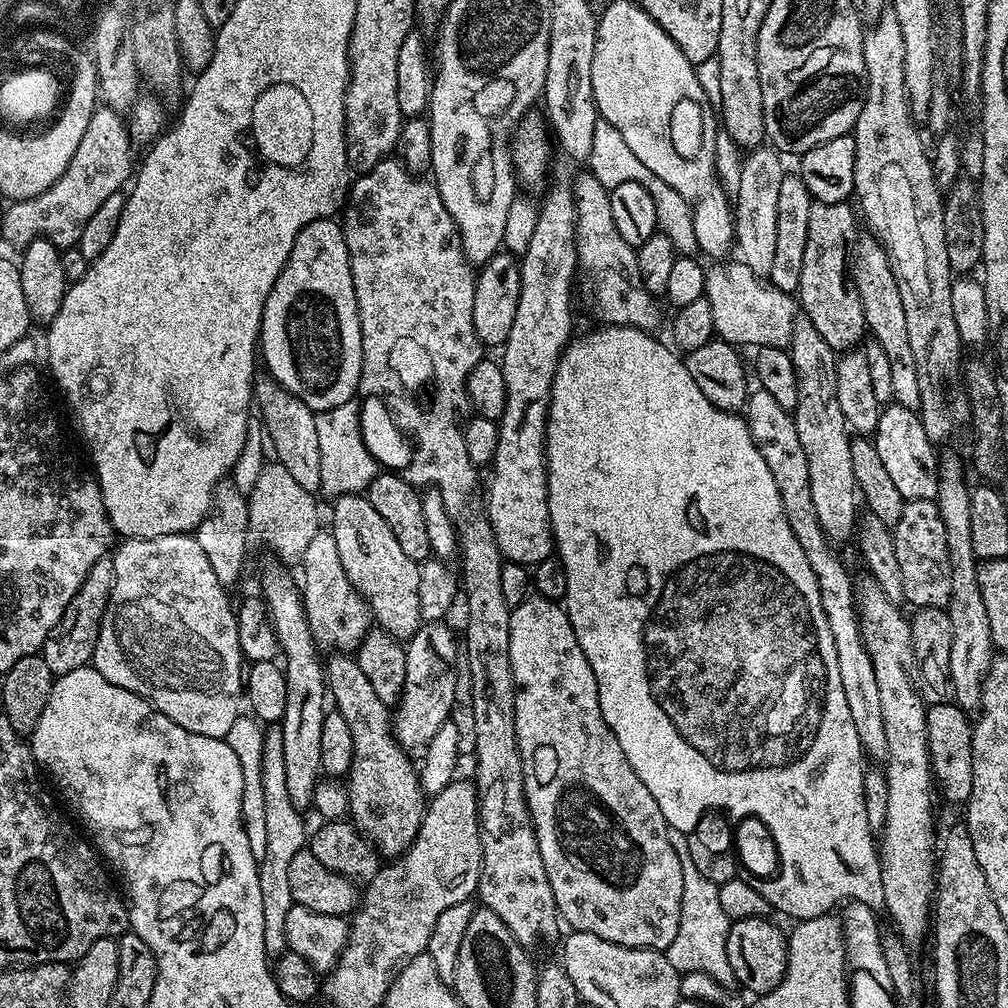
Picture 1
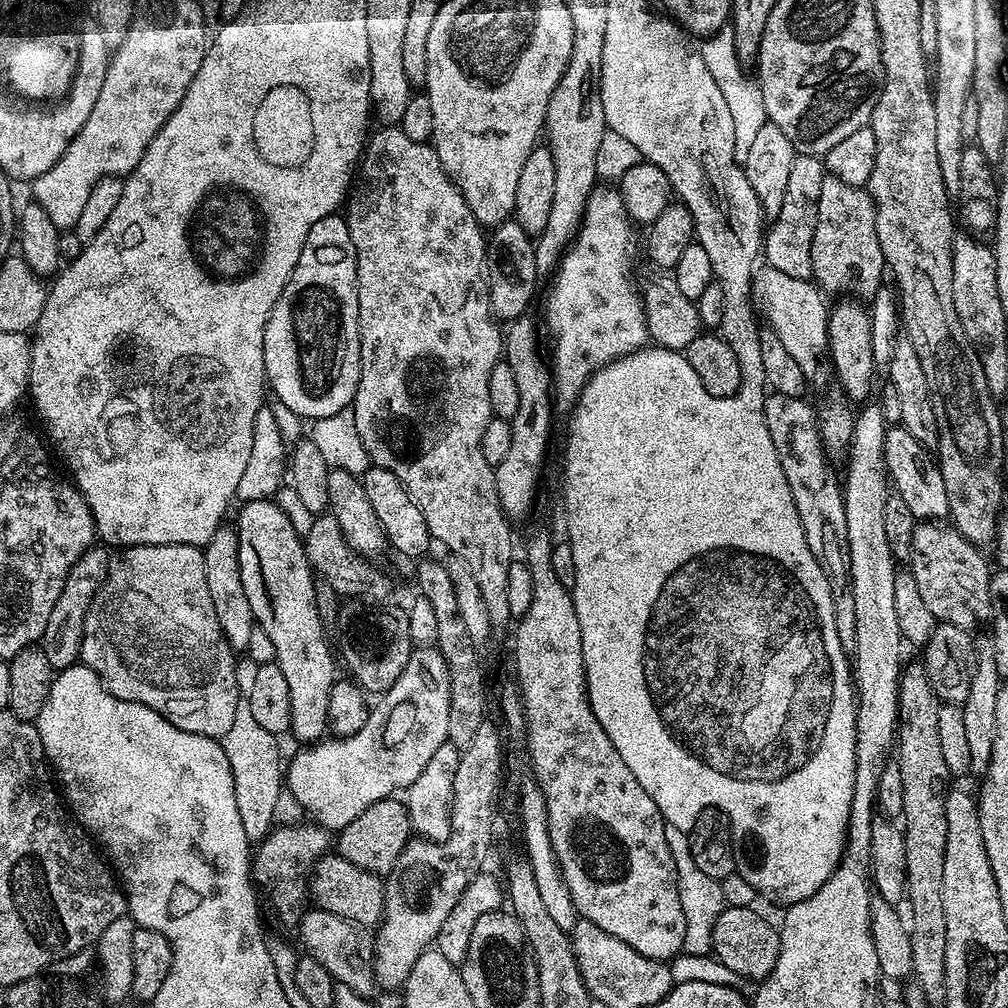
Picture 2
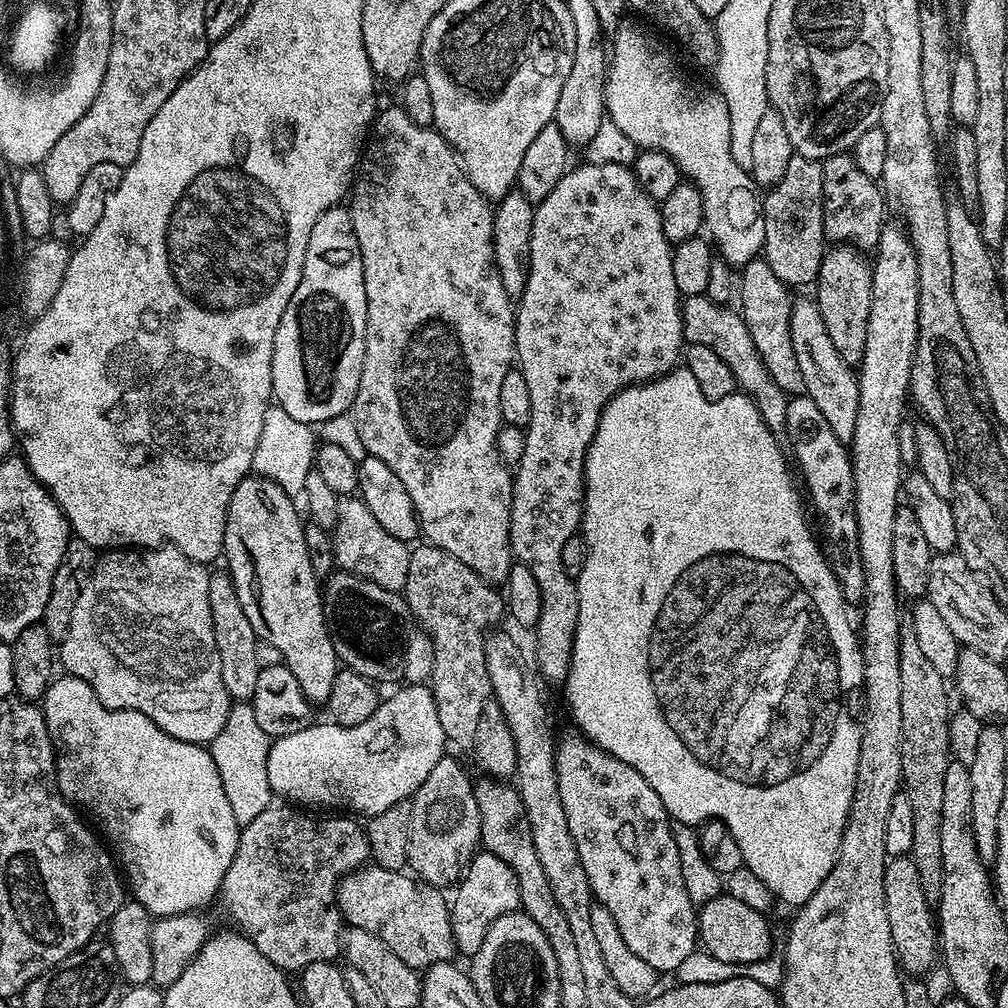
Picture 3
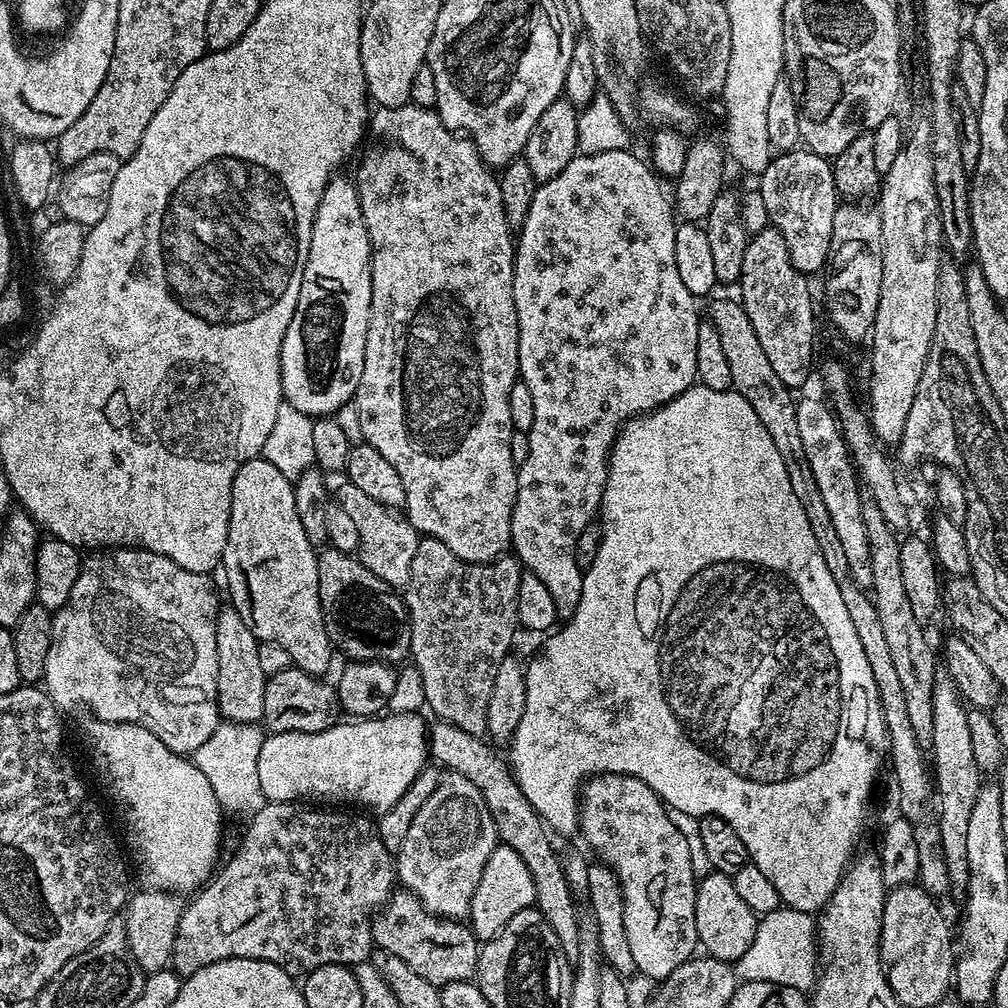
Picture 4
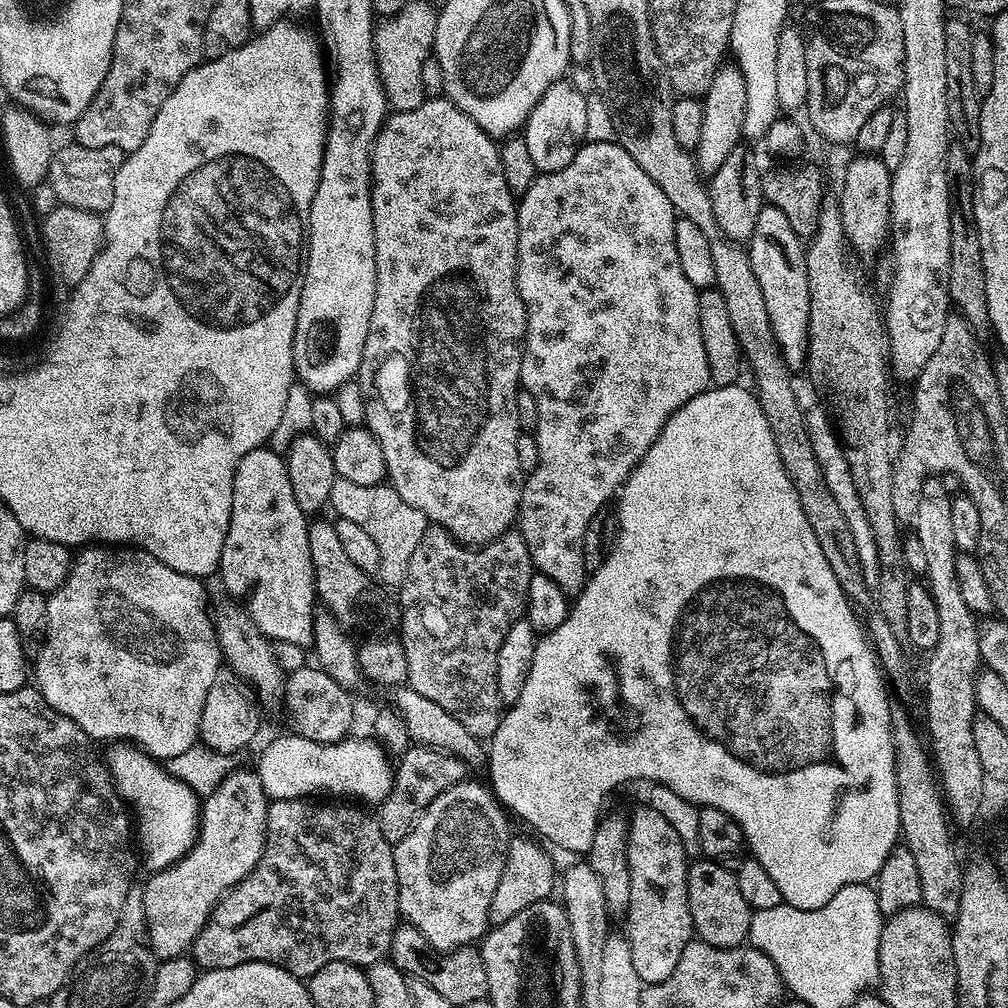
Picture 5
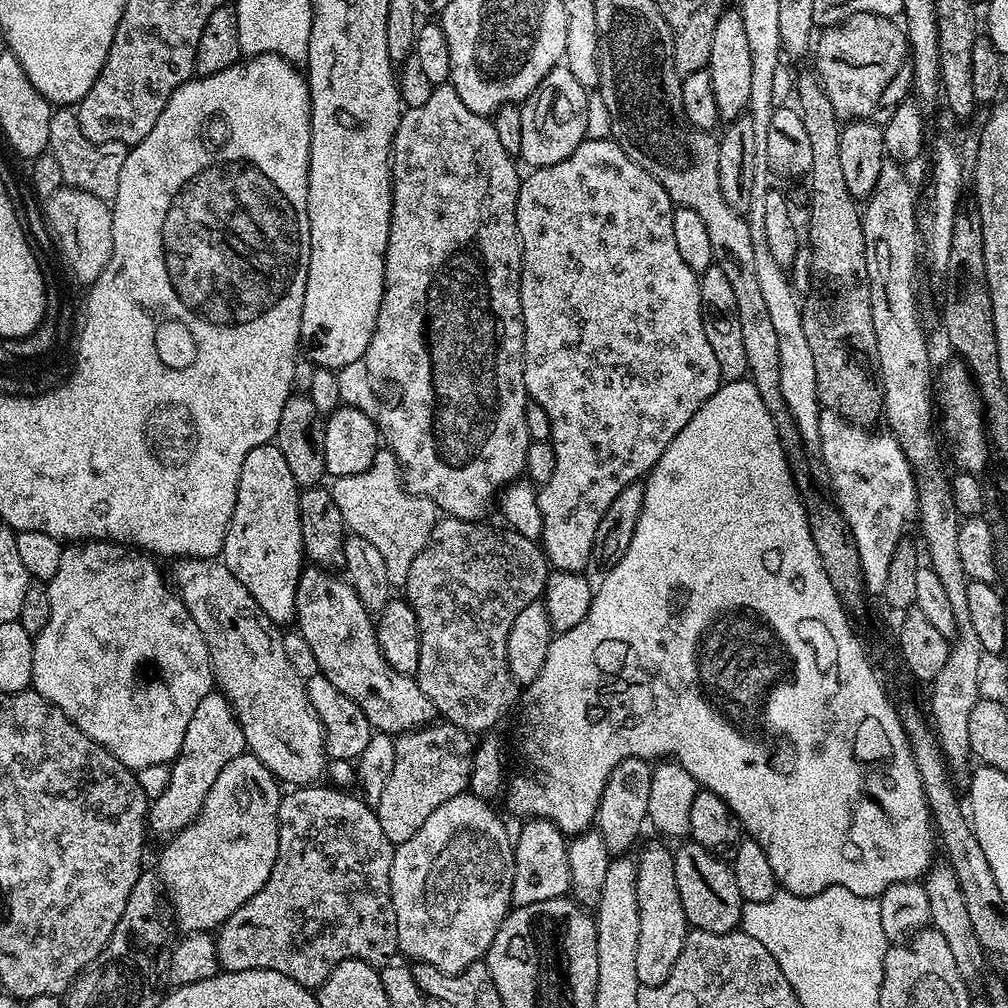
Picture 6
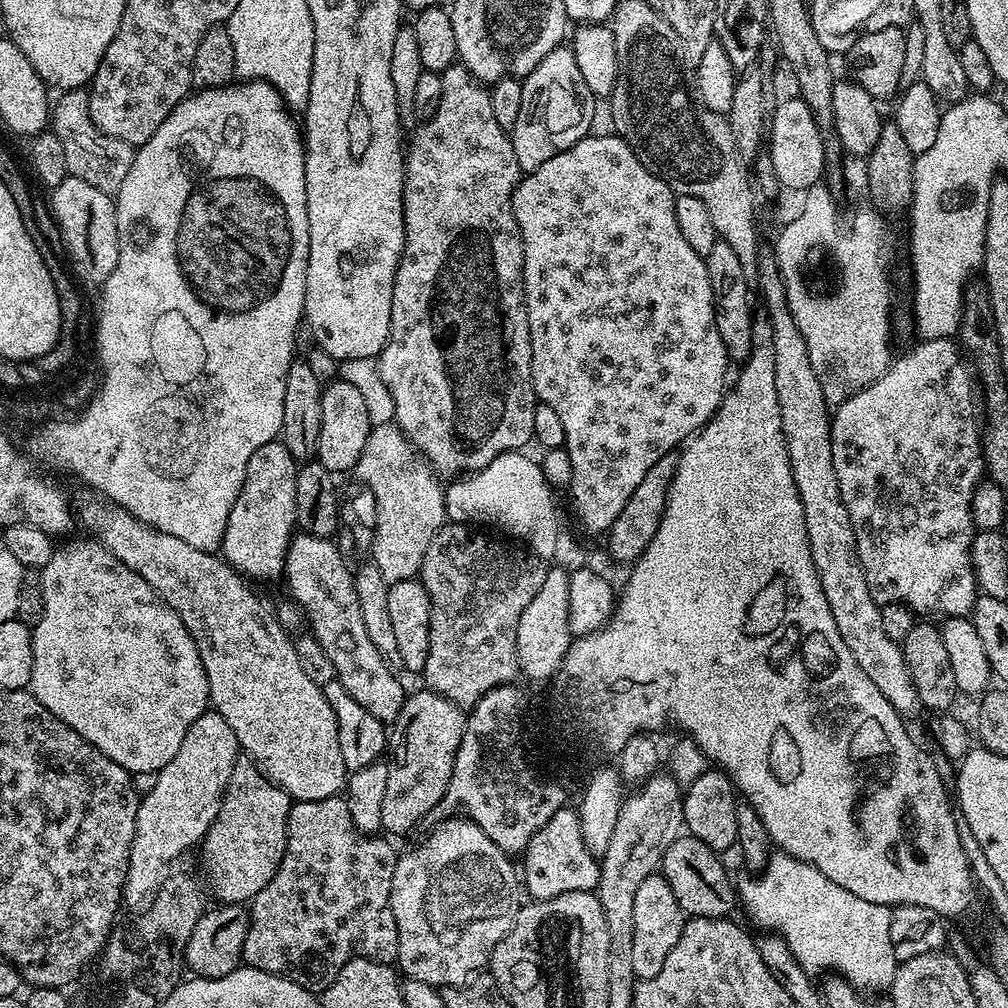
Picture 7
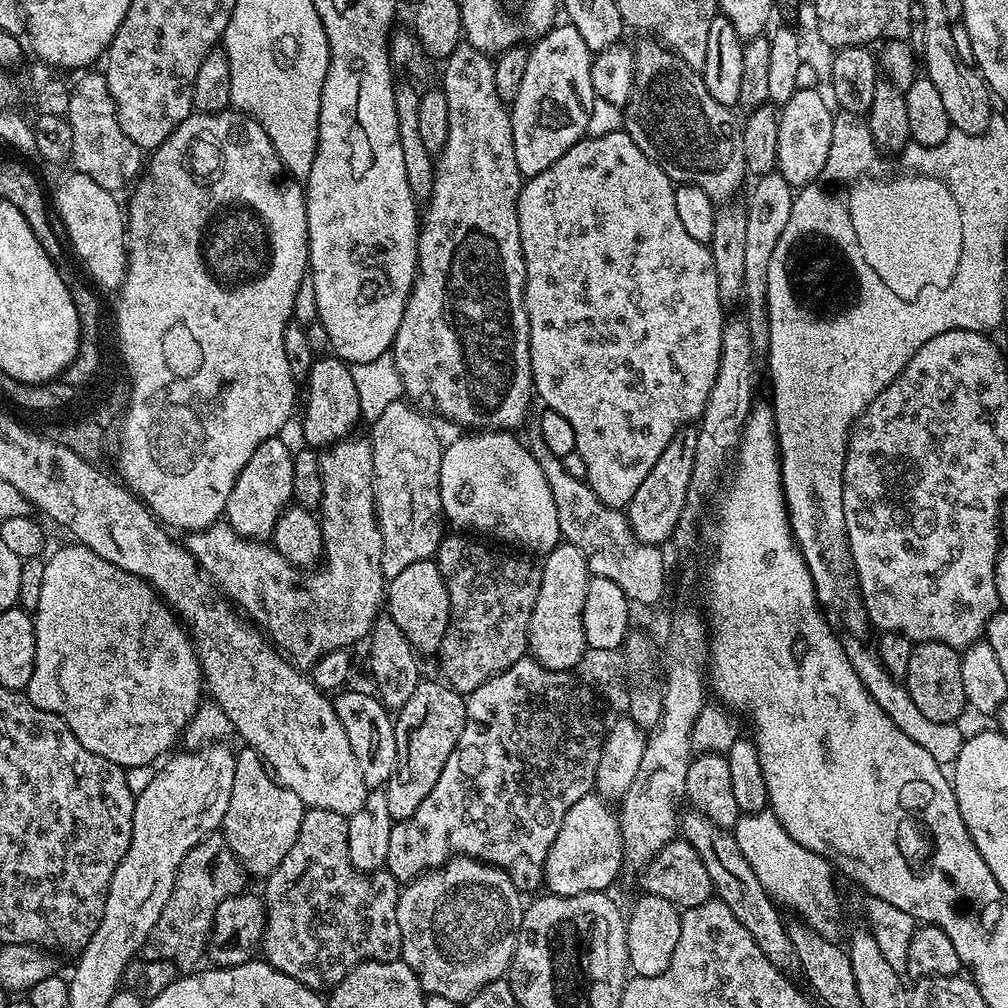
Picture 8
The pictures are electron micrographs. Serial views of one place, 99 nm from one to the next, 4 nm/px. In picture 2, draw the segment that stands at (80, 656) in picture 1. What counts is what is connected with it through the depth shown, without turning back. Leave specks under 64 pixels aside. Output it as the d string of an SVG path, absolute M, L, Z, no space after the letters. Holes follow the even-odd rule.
M93 546L84 551L78 562L74 562L72 573L66 578L66 586L62 586L62 594L58 594L58 602L54 602L54 610L50 610L50 622L46 622L42 647L46 659L54 670L69 668L80 660L86 614L90 610L90 602L94 602L98 590L104 584L104 579L108 577L109 559L109 549L104 546Z

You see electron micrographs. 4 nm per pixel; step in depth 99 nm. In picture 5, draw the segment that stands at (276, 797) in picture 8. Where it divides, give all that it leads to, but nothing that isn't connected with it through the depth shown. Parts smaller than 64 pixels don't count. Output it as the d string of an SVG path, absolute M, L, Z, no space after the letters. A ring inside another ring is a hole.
M254 770L228 773L214 791L205 795L200 810L200 827L196 842L180 860L169 868L153 872L142 884L144 889L144 917L148 927L148 947L157 961L169 960L185 955L191 949L202 926L212 917L216 904L230 889L250 875L264 856L264 843L268 829L268 805L270 801L264 792L260 776Z

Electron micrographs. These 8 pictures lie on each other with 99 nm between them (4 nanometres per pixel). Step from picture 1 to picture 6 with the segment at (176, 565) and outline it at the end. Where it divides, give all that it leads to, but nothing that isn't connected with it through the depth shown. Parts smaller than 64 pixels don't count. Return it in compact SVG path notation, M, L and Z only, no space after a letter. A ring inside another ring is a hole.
M110 540L69 543L62 554L62 562L58 562L54 578L46 584L50 598L50 618L32 642L31 687L42 698L58 706L58 710L62 710L62 714L66 714L66 718L70 718L70 722L74 722L74 726L82 730L82 734L98 742L107 752L114 754L118 762L133 770L159 764L171 765L175 761L177 754L182 750L182 738L186 738L186 726L190 726L194 709L214 688L210 654L206 650L206 642L198 630L198 625L194 618L190 618L190 610L186 610L183 600L174 591L166 576L164 581L164 576L155 563L159 564L151 555L131 546L114 544Z

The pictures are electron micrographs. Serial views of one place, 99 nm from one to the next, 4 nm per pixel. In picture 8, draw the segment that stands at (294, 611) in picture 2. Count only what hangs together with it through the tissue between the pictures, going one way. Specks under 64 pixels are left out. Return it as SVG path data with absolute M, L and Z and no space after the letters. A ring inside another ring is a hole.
M273 438L262 442L262 446L258 446L258 450L250 454L250 462L242 466L242 474L238 474L234 490L230 490L230 498L224 507L224 516L226 523L238 534L267 541L280 515L293 503L294 452L282 441L283 439Z

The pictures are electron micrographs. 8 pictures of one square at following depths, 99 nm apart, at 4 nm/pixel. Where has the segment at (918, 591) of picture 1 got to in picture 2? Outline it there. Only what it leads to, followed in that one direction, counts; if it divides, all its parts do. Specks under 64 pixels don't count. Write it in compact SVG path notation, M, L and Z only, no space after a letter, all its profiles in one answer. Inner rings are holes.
M920 522L914 530L912 543L912 559L910 571L914 581L918 584L919 593L926 602L927 609L935 616L937 621L953 624L965 630L972 630L976 620L991 621L992 595L990 594L990 567L984 561L979 547L966 539L954 526L947 526L940 522Z

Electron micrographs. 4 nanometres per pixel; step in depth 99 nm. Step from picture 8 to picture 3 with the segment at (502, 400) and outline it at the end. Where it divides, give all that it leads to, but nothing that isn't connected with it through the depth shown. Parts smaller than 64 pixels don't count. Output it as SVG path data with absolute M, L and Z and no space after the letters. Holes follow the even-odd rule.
M399 106L388 108L385 112L384 109L377 111L376 119L372 122L364 151L356 169L354 183L350 189L351 200L350 211L352 221L354 222L354 238L358 238L358 250L362 254L362 270L364 271L364 285L366 286L366 334L364 335L362 378L358 386L358 394L354 398L350 409L350 415L354 418L354 426L358 426L358 434L362 438L362 446L364 447L365 453L374 458L382 458L382 462L386 462L386 466L390 466L390 470L394 470L394 474L398 474L398 478L402 478L402 486L406 486L406 494L410 494L410 502L414 502L416 516L420 519L420 530L423 539L427 543L436 545L437 548L444 548L450 554L454 554L454 558L458 558L458 562L466 562L466 566L470 566L470 570L477 572L489 584L493 586L503 585L507 581L514 563L512 547L510 546L510 506L512 505L513 473L499 456L498 446L496 445L496 439L498 438L502 425L500 411L498 410L498 393L502 387L502 378L506 378L508 371L514 367L514 361L516 359L516 313L514 311L513 297L508 296L506 290L503 289L502 278L499 277L499 270L496 268L495 252L492 249L493 205L476 189L474 182L470 182L470 178L464 173L464 167L460 164L459 156L440 137L440 133L436 131L435 127L429 126L423 128L422 126L418 126L418 122L414 122L414 118L410 118L410 114L406 114L403 108Z

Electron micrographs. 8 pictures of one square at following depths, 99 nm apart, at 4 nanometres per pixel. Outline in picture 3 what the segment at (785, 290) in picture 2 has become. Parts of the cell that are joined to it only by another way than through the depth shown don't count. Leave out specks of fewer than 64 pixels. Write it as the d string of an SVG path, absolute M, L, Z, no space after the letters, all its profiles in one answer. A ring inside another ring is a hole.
M797 299L792 305L790 318L790 334L794 342L794 354L798 354L798 366L802 370L804 391L822 410L826 423L845 446L851 445L854 438L854 422L858 422L858 390L860 382L853 365L847 364L834 350L834 342L830 342L830 334L826 334L826 322L822 322L822 314L818 310L815 299Z

